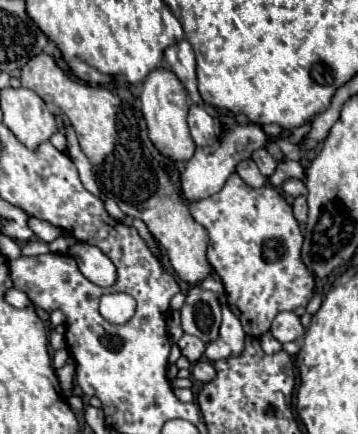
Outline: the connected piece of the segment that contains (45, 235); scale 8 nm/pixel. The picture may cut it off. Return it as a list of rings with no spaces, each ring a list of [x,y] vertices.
[[[31,216],[28,217],[28,226],[33,231],[35,236],[46,243],[51,243],[64,233],[63,229]]]

